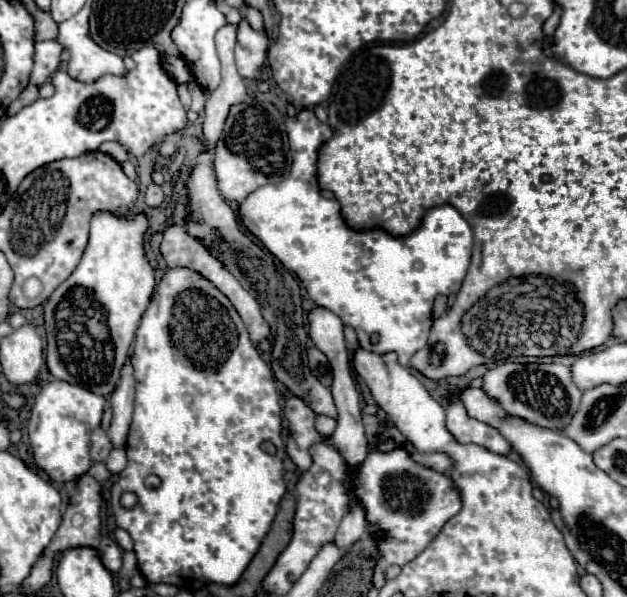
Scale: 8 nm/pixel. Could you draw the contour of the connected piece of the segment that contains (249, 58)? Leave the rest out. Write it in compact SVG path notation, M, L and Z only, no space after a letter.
M246 20L238 26L236 40L236 68L242 78L258 80L268 50L268 38L264 32L256 32L248 26Z

